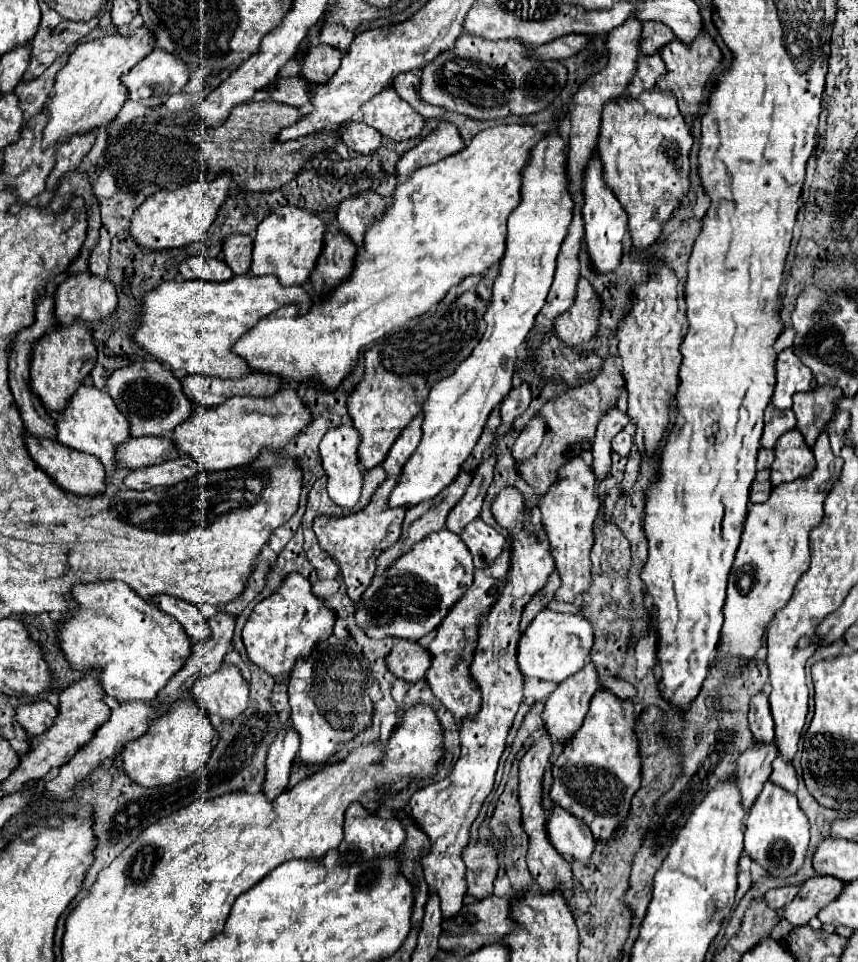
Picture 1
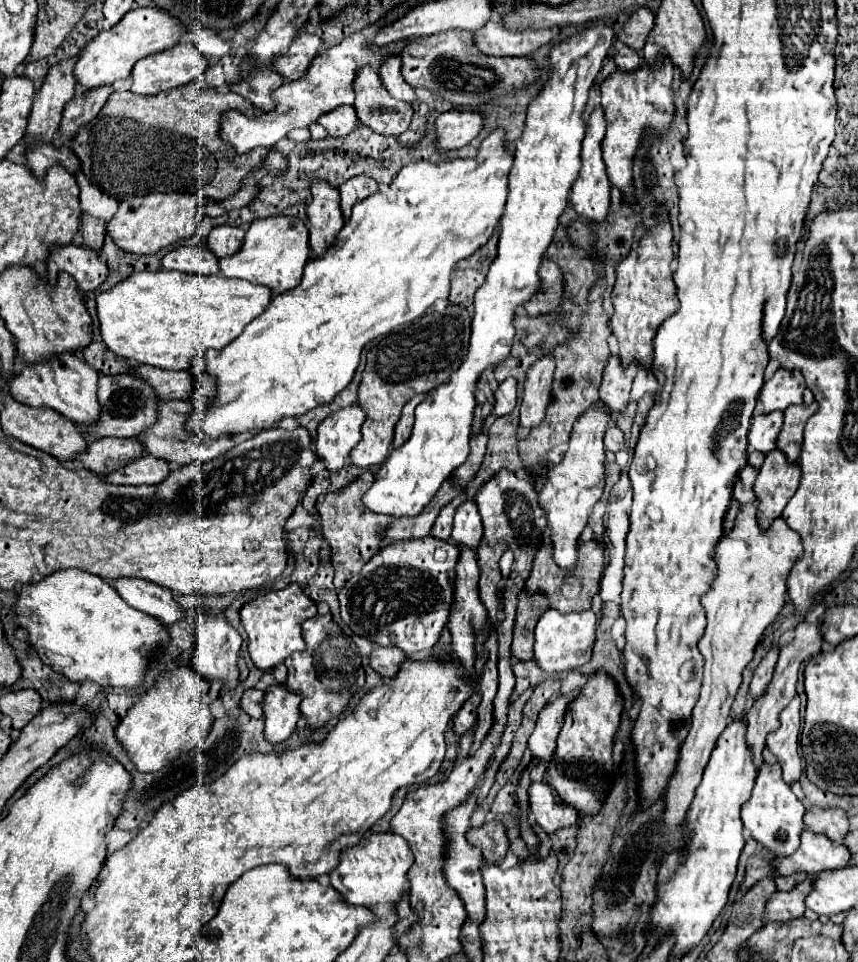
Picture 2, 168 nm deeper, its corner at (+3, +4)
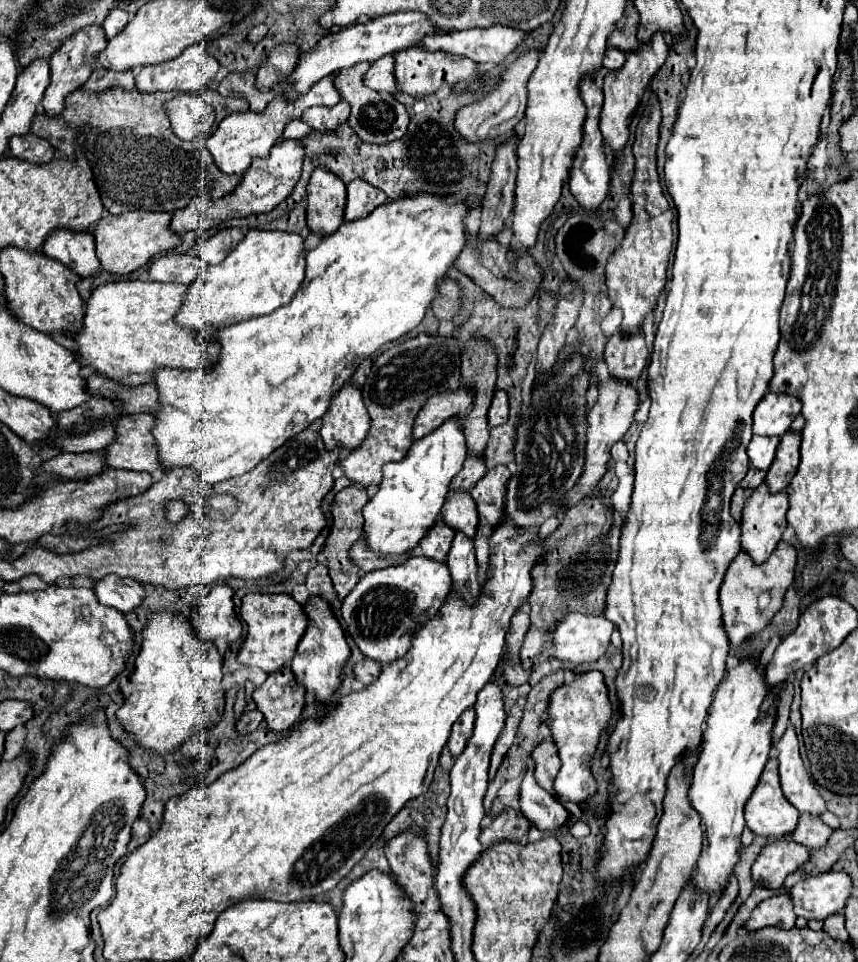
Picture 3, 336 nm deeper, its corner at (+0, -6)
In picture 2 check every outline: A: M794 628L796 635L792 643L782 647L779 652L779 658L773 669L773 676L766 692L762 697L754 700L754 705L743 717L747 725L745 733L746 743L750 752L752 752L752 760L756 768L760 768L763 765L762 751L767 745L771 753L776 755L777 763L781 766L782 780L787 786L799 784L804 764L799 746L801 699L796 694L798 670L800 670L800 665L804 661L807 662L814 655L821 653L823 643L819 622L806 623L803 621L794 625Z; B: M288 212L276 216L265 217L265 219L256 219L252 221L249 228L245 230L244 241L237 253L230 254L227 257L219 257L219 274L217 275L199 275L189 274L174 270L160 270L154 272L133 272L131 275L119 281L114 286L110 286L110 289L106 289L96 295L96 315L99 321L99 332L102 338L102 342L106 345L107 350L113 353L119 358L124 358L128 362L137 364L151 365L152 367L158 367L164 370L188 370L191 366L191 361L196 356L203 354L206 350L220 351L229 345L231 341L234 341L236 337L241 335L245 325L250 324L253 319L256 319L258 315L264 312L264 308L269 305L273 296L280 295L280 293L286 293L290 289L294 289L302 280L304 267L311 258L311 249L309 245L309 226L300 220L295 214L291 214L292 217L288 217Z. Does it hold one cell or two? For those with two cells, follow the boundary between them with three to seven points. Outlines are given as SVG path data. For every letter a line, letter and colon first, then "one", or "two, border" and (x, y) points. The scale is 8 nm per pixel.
A: two, border (796, 696), (779, 713), (778, 725), (766, 736), (766, 744)
B: two, border (218, 274), (228, 279), (243, 279), (253, 284), (261, 284), (273, 295)

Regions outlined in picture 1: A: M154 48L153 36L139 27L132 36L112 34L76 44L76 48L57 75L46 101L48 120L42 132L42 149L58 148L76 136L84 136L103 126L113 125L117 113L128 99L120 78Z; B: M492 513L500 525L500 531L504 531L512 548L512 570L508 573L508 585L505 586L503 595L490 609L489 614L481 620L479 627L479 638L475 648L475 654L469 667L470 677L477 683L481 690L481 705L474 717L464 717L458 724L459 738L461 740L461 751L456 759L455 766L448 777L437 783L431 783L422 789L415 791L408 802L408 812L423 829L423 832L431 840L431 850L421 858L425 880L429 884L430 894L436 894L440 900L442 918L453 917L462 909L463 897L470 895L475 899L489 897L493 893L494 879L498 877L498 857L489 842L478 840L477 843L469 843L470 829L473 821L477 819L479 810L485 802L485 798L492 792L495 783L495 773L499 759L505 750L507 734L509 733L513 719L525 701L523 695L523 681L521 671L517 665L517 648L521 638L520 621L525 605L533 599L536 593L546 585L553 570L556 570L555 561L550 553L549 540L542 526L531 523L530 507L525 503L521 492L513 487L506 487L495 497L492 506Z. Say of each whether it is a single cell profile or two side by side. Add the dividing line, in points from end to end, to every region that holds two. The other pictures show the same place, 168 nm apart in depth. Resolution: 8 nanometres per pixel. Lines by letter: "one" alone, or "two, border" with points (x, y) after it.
A: one
B: two, border (469, 843), (461, 852), (461, 859), (465, 865), (466, 893)

